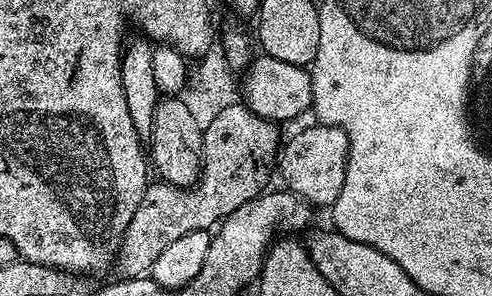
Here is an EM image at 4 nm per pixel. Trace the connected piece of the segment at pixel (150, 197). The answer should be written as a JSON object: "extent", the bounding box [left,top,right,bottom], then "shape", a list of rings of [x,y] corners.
{"extent":[116,102,280,278],"shape":[[[237,102],[220,111],[208,127],[202,129],[202,173],[197,184],[179,186],[165,182],[150,182],[146,185],[144,198],[140,198],[140,206],[136,206],[136,214],[132,214],[132,222],[122,235],[122,247],[116,257],[116,272],[122,278],[142,278],[149,273],[151,266],[160,258],[164,246],[172,246],[176,238],[184,238],[184,234],[205,232],[222,223],[232,210],[240,210],[244,202],[261,196],[267,191],[270,183],[270,171],[275,171],[276,161],[280,156],[279,125],[272,120],[249,118],[245,103]]]}

